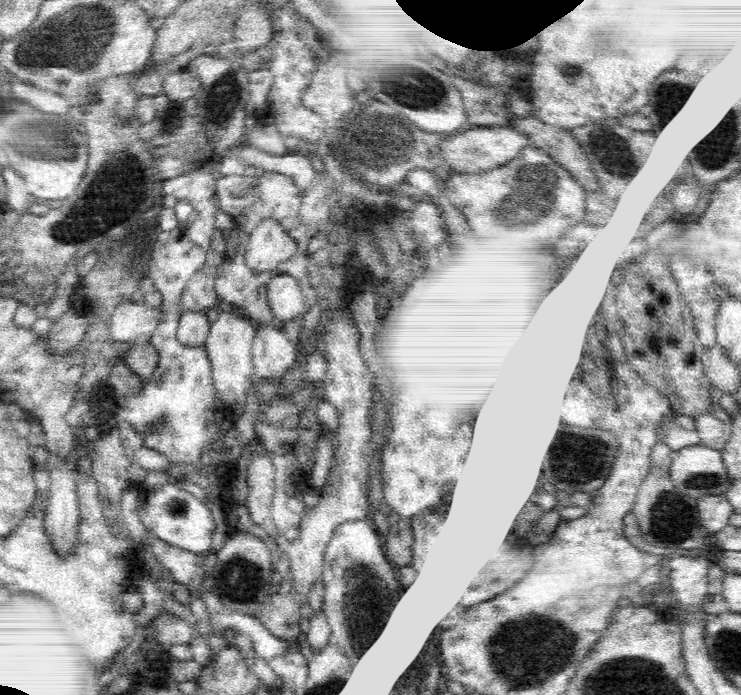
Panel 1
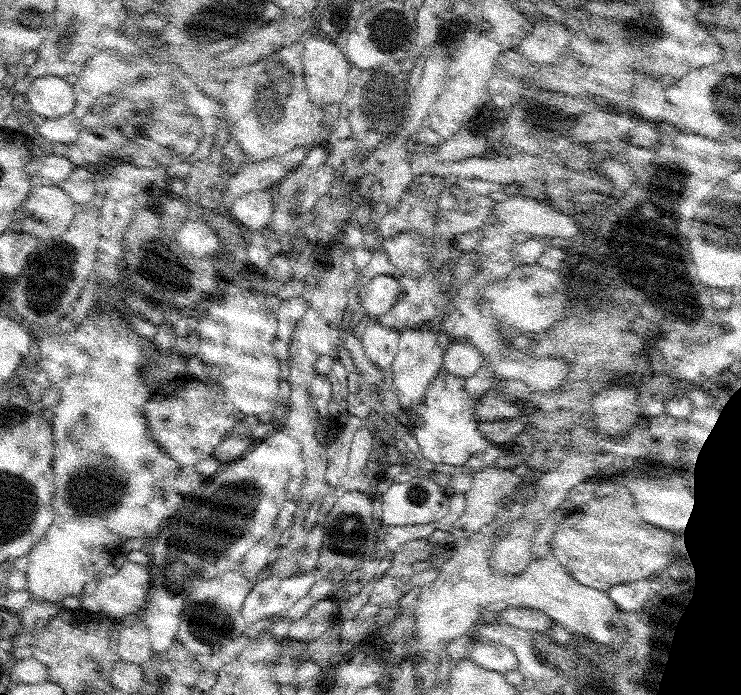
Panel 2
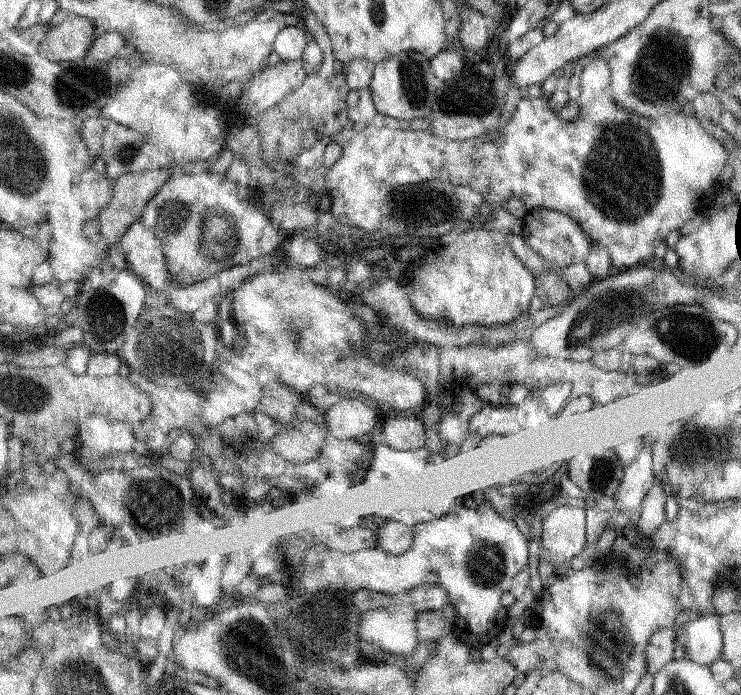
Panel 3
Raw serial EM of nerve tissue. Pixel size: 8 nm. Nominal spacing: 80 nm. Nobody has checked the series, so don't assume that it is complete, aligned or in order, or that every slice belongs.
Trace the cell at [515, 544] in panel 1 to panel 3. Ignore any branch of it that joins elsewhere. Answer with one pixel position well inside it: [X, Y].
[556, 238]

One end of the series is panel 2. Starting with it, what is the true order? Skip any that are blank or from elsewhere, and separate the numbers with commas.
2, 1, 3

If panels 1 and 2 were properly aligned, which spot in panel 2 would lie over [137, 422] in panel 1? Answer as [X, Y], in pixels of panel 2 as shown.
[476, 452]

